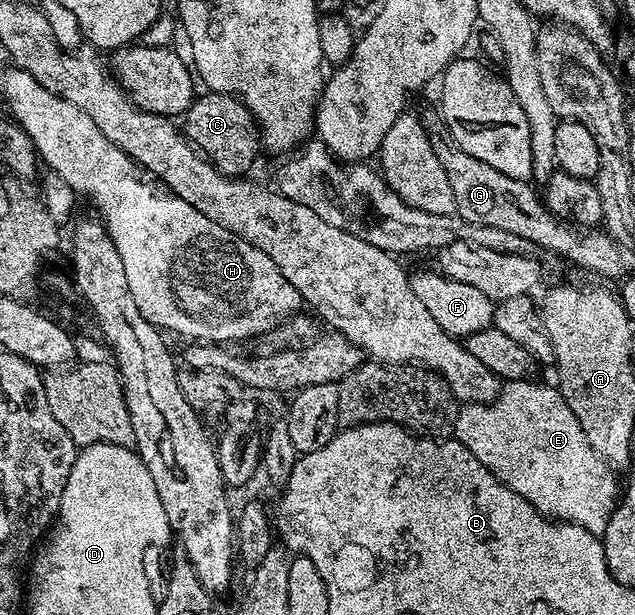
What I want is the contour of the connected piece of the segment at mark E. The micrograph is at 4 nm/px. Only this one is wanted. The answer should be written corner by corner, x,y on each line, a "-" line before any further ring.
508,381
502,387
496,401
488,405
467,403
460,408
458,441
529,504
602,538
617,504
616,474
585,439
577,415
558,388
527,386
523,381

